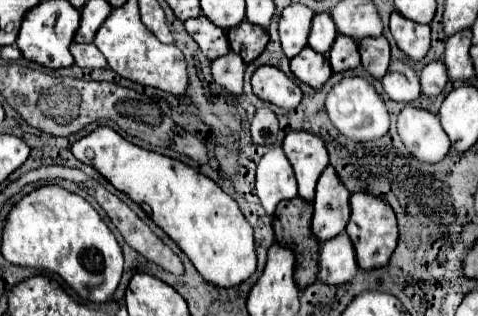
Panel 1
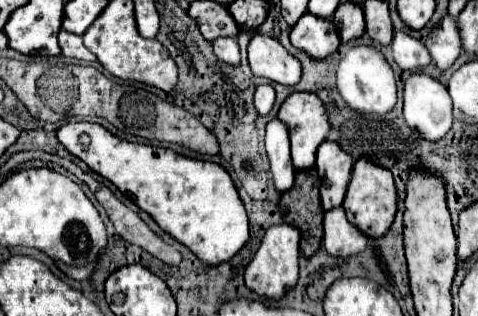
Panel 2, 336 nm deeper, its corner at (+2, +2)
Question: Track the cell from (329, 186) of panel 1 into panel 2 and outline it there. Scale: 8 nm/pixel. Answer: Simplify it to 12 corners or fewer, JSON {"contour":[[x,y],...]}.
{"contour":[[335,143],[317,149],[321,205],[341,207],[353,161]]}

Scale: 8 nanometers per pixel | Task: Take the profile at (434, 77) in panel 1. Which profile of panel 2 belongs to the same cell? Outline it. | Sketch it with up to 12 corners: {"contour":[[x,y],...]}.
{"contour":[[445,17],[427,37],[433,63],[445,71],[461,53],[455,19]]}

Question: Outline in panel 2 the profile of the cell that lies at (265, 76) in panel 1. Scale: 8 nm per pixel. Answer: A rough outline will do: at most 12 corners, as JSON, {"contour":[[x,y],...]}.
{"contour":[[267,35],[249,43],[253,75],[293,87],[301,63]]}

